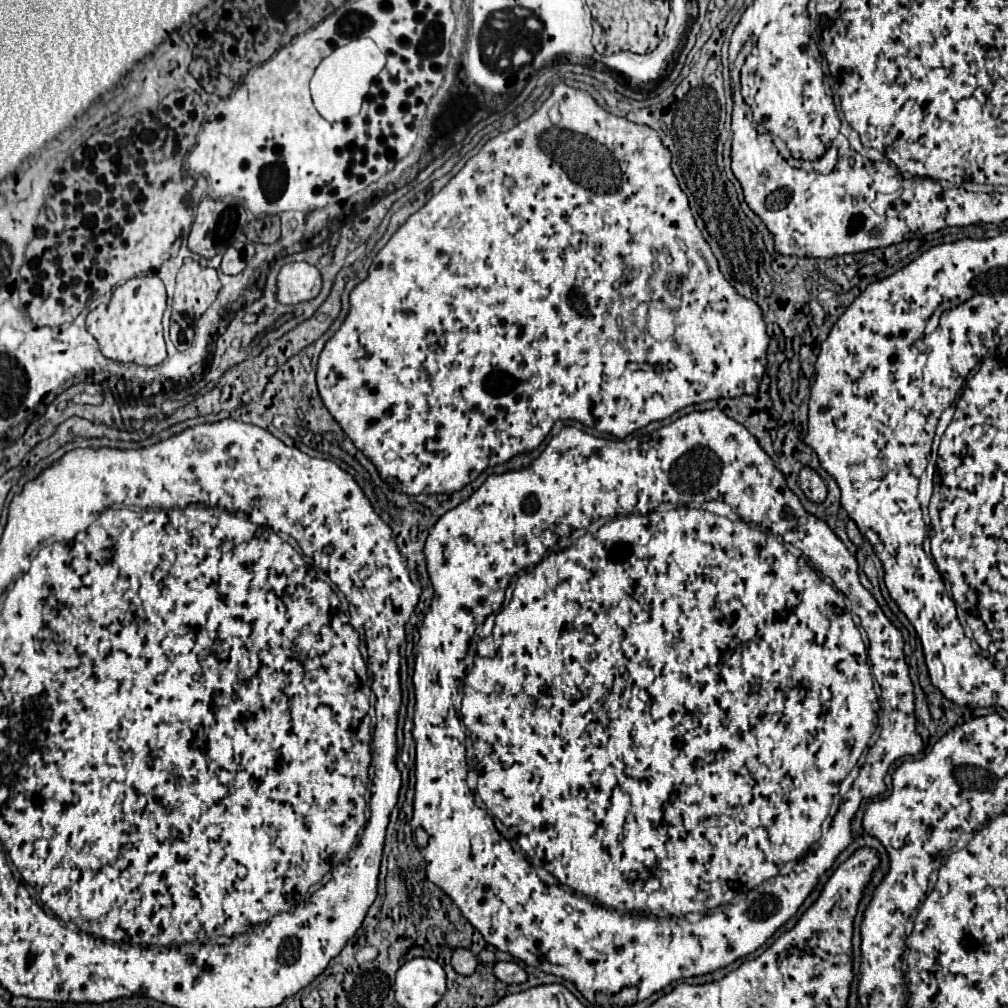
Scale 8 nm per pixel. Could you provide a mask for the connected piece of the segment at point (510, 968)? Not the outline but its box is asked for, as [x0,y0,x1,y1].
[493,962,527,984]

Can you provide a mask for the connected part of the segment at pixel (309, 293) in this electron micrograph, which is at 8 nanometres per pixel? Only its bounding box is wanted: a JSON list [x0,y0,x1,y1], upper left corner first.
[277,262,321,304]

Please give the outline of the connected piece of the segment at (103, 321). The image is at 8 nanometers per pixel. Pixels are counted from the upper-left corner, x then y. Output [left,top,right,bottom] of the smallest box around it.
[87,274,165,366]

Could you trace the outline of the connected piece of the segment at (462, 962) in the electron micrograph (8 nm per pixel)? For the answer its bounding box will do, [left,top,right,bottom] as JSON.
[451,948,477,976]

